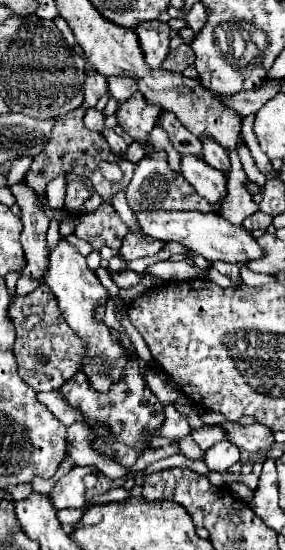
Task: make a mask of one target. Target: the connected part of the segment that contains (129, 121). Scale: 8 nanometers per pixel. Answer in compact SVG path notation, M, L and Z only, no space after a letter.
M135 92L131 98L127 98L125 104L117 104L117 112L115 112L119 126L133 140L139 140L143 144L147 134L155 126L155 120L159 114L161 114L161 108L147 104L141 92Z

